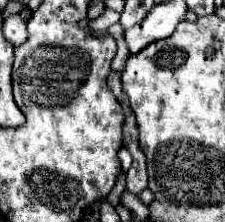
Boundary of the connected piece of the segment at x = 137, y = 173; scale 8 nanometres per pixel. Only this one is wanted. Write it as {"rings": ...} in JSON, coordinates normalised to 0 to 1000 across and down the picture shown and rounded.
{"rings":[[[609,631],[564,640],[564,676],[591,703],[591,739],[564,766],[564,856],[591,874],[618,874],[653,847],[653,766],[644,766],[644,694],[618,676]]]}

